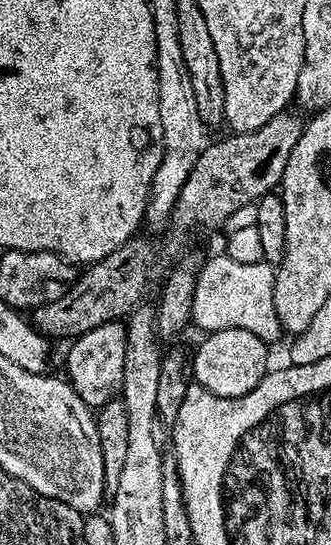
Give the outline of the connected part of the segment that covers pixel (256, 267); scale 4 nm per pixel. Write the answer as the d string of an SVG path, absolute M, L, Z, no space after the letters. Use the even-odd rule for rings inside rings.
M219 254L206 261L195 283L191 318L194 327L203 328L204 333L217 330L249 330L257 338L274 342L281 336L277 306L273 306L273 282L275 268L266 262L250 264L233 262L225 254Z

